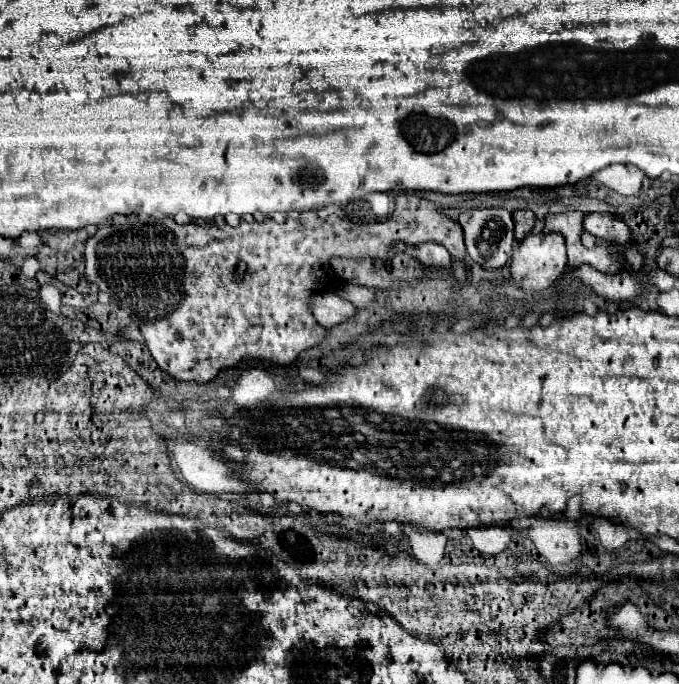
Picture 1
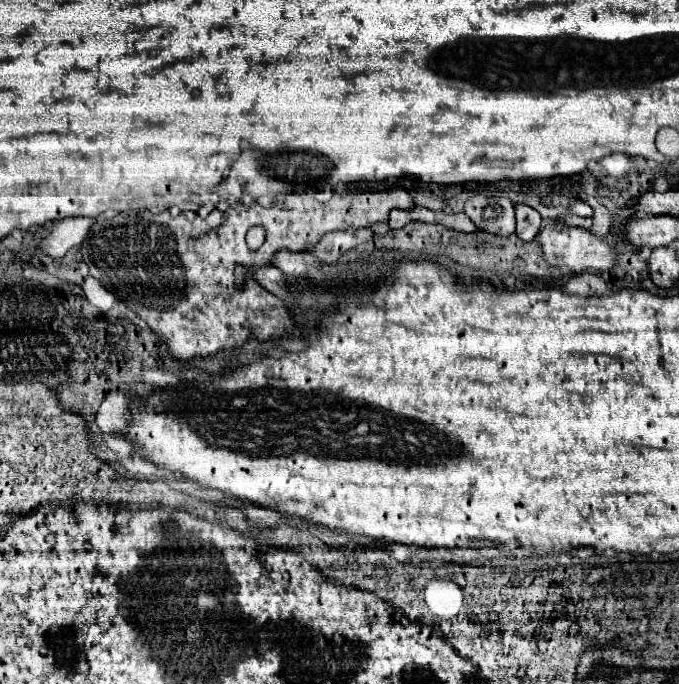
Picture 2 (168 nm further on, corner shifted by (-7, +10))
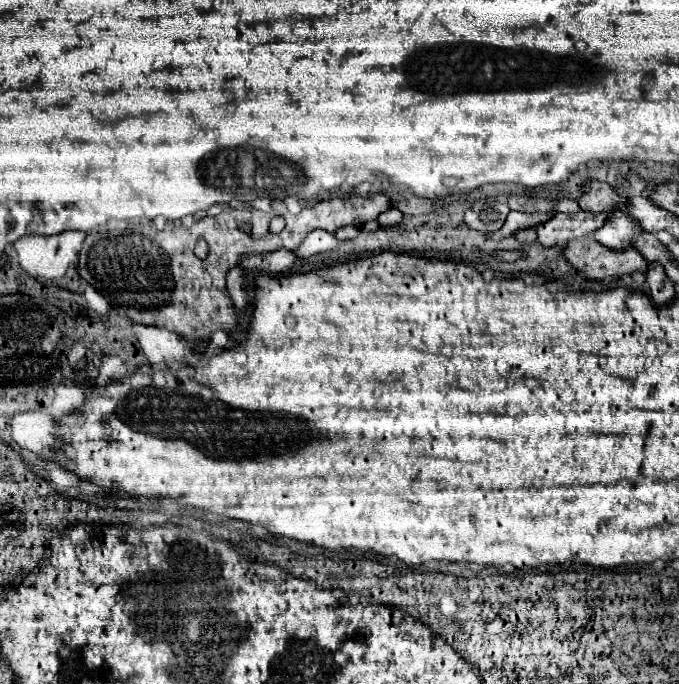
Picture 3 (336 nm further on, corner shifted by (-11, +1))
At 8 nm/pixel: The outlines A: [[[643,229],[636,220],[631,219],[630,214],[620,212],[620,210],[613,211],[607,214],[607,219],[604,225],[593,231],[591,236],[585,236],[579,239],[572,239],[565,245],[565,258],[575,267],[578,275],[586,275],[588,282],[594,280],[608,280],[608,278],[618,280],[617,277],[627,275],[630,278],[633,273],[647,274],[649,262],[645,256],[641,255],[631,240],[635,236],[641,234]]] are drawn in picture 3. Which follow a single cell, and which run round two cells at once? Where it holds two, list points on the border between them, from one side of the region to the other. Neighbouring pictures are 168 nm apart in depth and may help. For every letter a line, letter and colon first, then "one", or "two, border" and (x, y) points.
A: two, border (590, 236), (613, 249), (626, 249), (632, 246)

